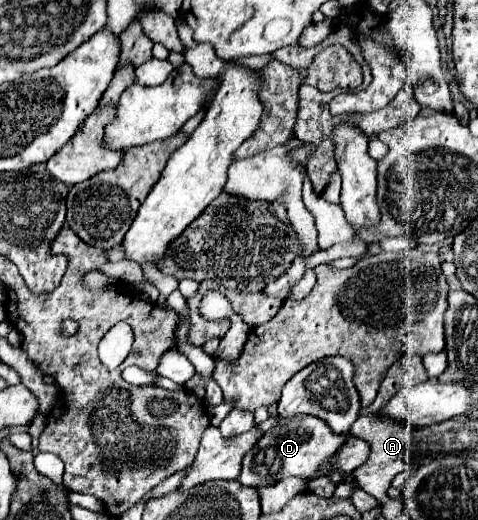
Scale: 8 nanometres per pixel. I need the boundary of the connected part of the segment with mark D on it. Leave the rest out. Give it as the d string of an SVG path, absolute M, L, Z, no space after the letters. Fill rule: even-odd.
M303 414L289 418L287 422L267 430L263 438L259 438L259 442L245 454L239 482L243 486L263 488L289 476L311 480L319 476L321 464L327 462L343 442L345 438L341 434L335 434L321 418L303 416Z

